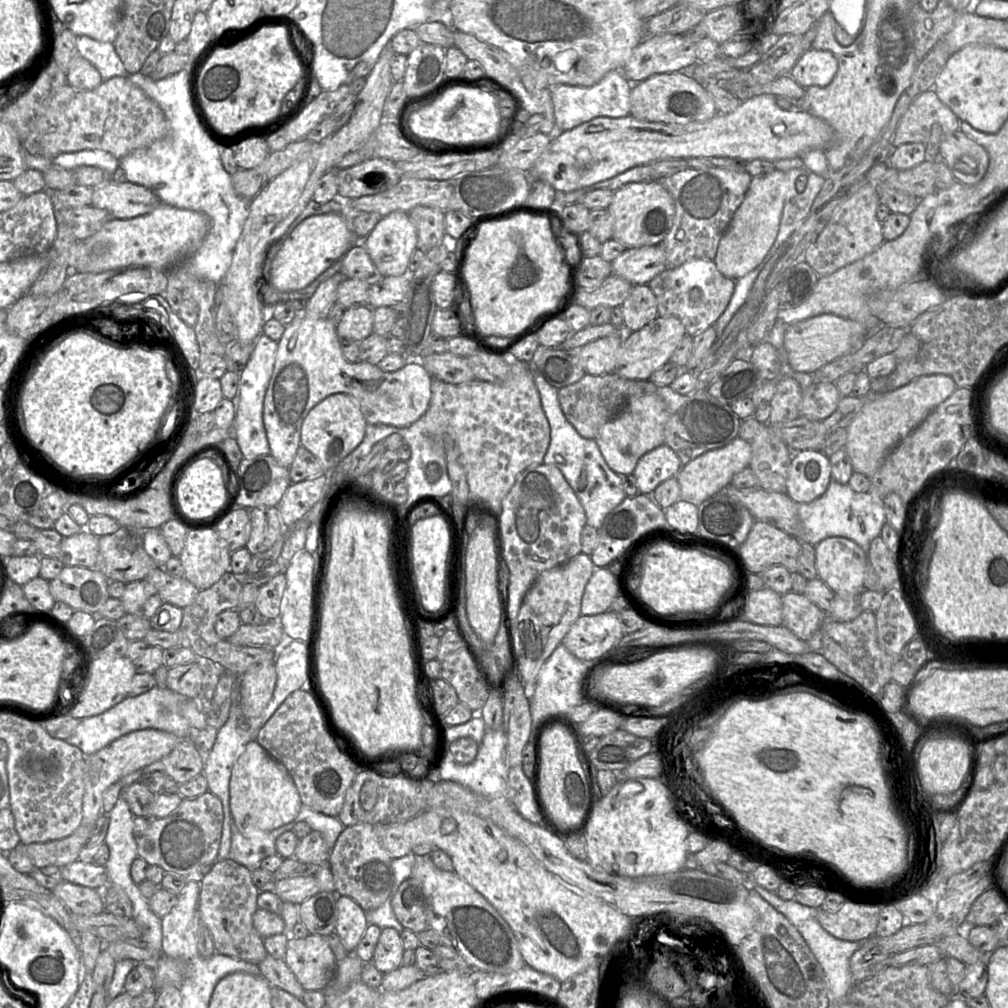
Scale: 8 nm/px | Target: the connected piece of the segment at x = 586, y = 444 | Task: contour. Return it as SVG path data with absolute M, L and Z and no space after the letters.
M533 369L534 381L541 405L550 425L550 443L543 463L555 465L564 475L581 503L586 524L600 529L606 516L627 496L622 487L622 476L606 463L595 439L582 437L565 417L558 399L558 389Z

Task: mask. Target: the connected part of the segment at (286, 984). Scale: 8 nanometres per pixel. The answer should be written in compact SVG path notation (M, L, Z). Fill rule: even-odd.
M267 955L258 963L260 975L264 977L271 986L279 987L297 998L302 998L305 989L302 987L294 973L283 959Z

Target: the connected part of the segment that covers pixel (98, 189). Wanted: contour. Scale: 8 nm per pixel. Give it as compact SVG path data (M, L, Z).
M111 176L92 188L92 206L107 211L117 219L150 213L162 203L148 188L128 181L116 182Z

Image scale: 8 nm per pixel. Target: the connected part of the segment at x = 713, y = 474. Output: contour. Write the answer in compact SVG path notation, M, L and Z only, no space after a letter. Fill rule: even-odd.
M739 437L722 448L702 454L687 465L682 466L676 475L680 485L680 499L699 506L710 497L723 492L737 473L749 467L751 457L751 446Z

